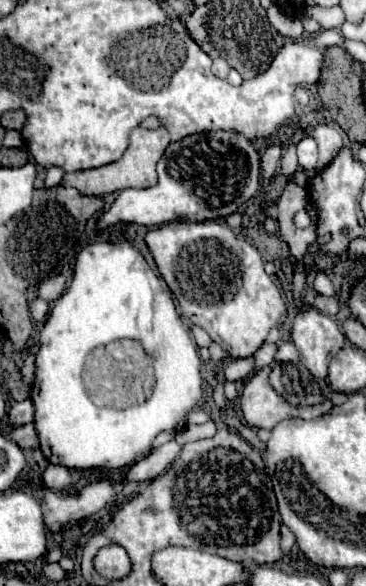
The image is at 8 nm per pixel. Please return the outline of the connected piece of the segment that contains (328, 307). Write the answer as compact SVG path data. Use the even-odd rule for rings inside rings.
M317 295L313 301L313 307L317 307L321 313L337 313L339 305L335 305L335 297L327 297L327 295Z

